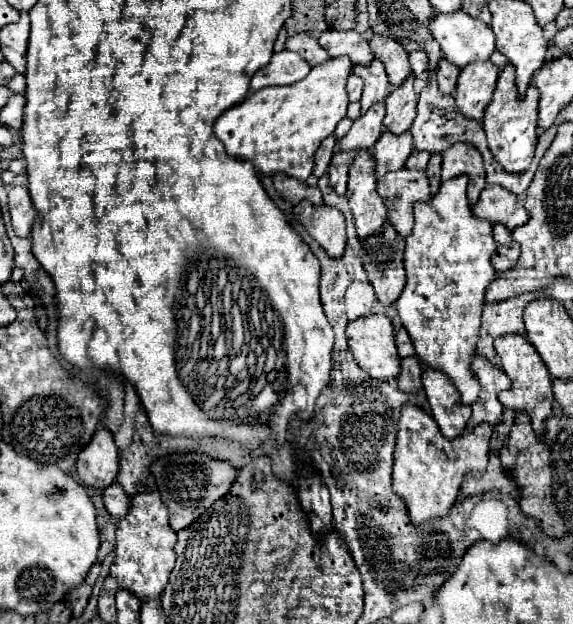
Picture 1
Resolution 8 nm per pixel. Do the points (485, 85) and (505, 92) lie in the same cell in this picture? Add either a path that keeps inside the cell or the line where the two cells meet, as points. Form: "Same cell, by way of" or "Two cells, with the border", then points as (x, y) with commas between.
Two cells, with the border (482, 124), (485, 115), (485, 108), (487, 108), (487, 106), (490, 104), (491, 98), (495, 93), (495, 88), (497, 85), (497, 80), (500, 71)

